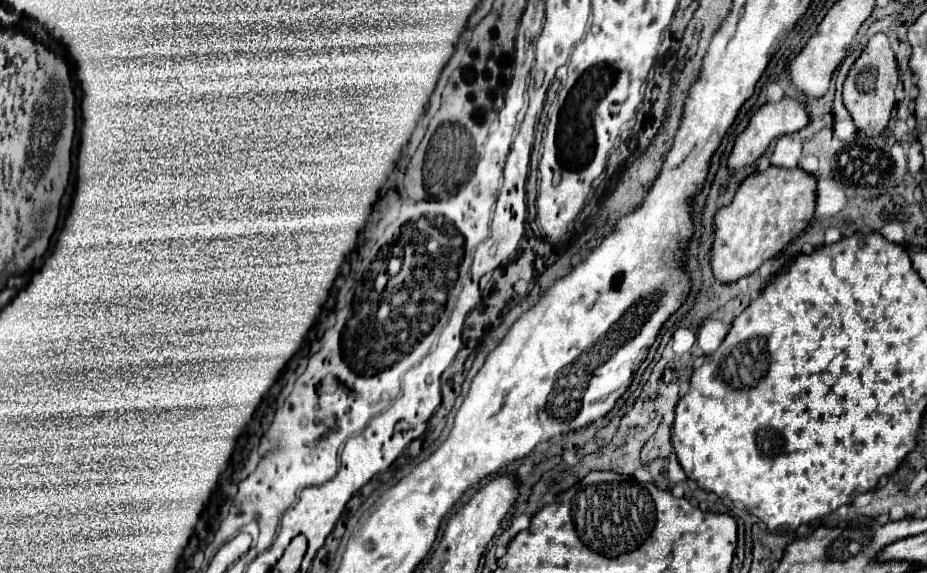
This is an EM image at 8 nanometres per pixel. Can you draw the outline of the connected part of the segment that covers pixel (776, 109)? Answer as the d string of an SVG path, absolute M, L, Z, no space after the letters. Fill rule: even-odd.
M784 97L784 99L778 101L778 103L766 103L766 105L762 105L762 107L750 117L748 127L736 137L734 149L732 149L730 157L728 157L728 169L730 169L732 173L736 173L736 171L740 171L742 167L752 165L752 163L768 149L768 145L770 145L774 139L778 139L778 137L782 137L782 135L788 135L788 133L794 133L794 131L800 131L804 125L808 125L808 113L804 111L804 105L802 105L798 99L786 99L786 97Z

